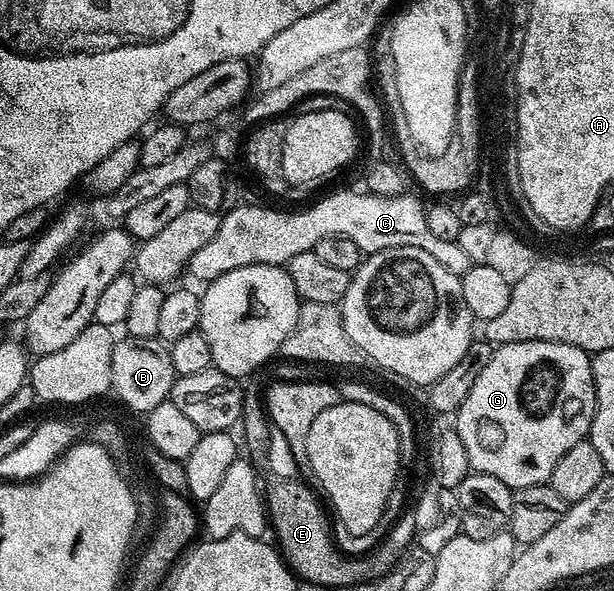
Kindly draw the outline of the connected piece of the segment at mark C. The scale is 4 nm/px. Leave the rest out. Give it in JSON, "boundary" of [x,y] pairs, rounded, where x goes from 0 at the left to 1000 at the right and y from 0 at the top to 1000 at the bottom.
{"boundary":[[[544,325],[487,359],[451,359],[440,349],[407,349],[389,343],[357,371],[352,398],[319,430],[306,455],[327,477],[358,470],[371,457],[412,447],[456,447],[464,450],[482,430],[508,426],[521,403],[559,399],[573,403],[593,430],[617,426],[645,416],[678,416],[697,423],[710,443],[720,443],[736,464],[752,469],[767,442],[743,406],[710,403],[697,389],[694,352],[673,328],[621,332],[611,325]]]}

